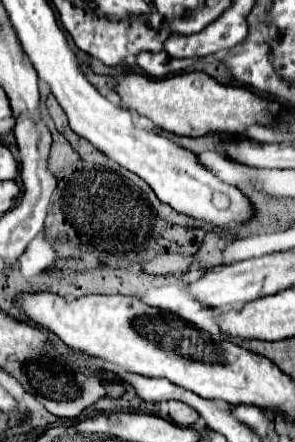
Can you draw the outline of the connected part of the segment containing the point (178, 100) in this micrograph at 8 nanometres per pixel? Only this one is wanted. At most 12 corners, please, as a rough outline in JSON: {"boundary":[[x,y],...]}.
{"boundary":[[125,72],[119,106],[177,136],[243,134],[271,104],[205,72]]}

